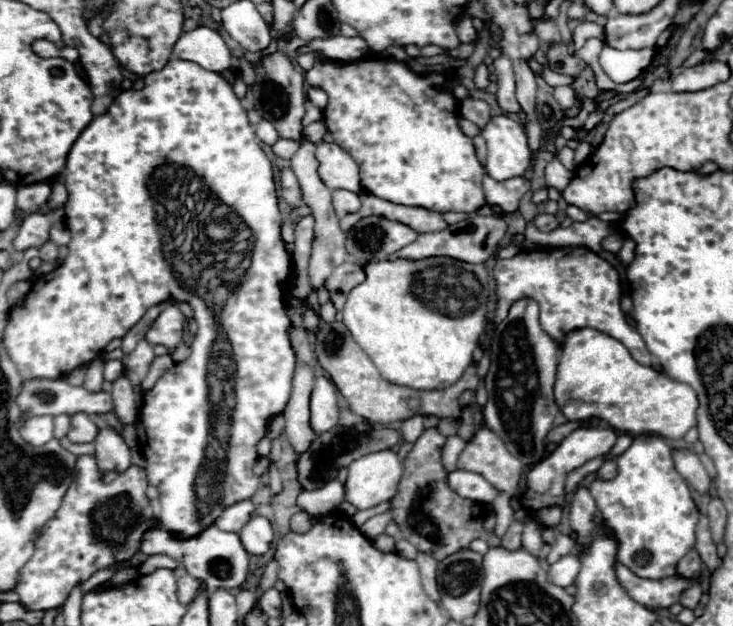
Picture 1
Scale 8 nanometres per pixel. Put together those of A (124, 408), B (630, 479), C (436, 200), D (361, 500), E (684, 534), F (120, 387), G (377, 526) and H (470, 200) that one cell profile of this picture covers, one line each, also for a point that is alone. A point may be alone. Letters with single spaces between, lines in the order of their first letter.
A F
B E
C H
D
G

